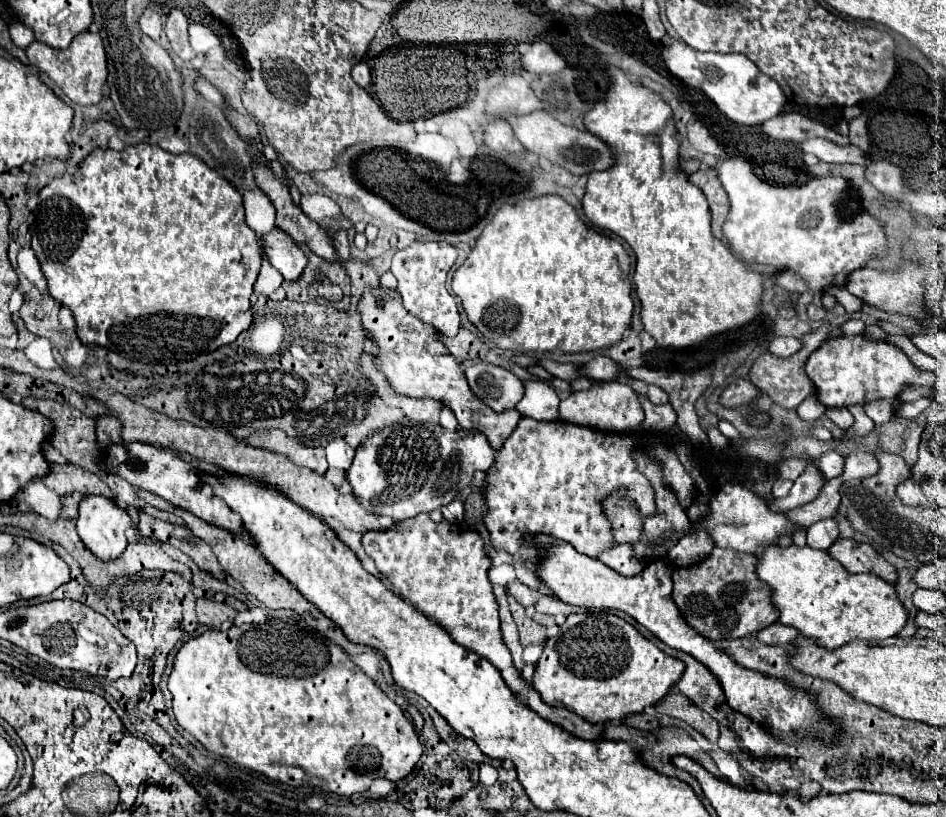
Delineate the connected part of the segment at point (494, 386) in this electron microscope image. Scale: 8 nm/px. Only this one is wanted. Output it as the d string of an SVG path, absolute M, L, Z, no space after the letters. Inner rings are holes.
M485 362L471 364L469 368L465 368L465 376L471 390L479 398L483 398L483 402L487 402L495 412L513 408L521 400L521 380L501 366Z

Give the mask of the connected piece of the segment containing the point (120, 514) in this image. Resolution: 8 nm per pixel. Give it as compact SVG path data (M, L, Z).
M85 496L79 502L79 518L77 518L77 532L79 538L85 542L85 546L101 560L113 560L117 558L125 546L127 546L127 528L131 528L131 516L127 514L125 508L121 508L115 500L107 496Z

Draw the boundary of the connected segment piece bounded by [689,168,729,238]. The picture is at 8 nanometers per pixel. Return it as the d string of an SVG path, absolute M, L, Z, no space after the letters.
M701 168L695 174L691 174L689 180L695 186L699 186L703 190L703 194L707 196L709 206L711 206L713 234L715 234L715 238L723 238L721 226L723 226L723 222L725 222L725 218L729 214L729 200L727 200L727 194L725 194L723 186L721 186L719 172L715 168Z

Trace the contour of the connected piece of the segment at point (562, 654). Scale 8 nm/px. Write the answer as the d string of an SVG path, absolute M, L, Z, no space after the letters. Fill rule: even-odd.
M587 612L569 616L567 622L559 628L559 634L547 638L545 650L533 674L533 688L539 692L545 704L571 708L571 712L579 714L591 724L605 724L609 720L621 720L631 714L643 712L647 706L657 704L667 696L669 688L675 686L683 670L685 664L681 660L661 652L623 618L607 612Z

